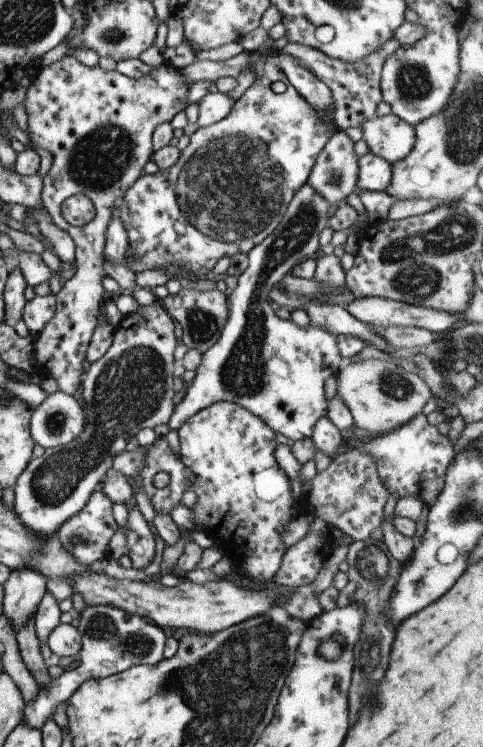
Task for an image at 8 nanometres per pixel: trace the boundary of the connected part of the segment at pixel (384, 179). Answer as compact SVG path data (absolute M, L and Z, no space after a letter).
M372 152L359 156L358 166L358 187L363 190L384 191L392 180L392 165Z

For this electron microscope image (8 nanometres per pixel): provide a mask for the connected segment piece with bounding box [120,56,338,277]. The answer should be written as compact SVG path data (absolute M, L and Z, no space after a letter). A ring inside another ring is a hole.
M258 56L250 69L256 74L254 82L224 120L196 130L176 164L155 174L142 174L125 192L120 206L120 224L128 237L128 250L132 250L132 260L125 260L125 265L135 274L180 264L190 274L203 277L220 258L238 252L248 254L280 224L288 204L306 184L316 158L338 130L336 123L318 116L298 94L276 58ZM277 80L286 84L282 93L272 90Z

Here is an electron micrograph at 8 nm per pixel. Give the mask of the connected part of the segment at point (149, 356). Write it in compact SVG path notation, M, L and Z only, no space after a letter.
M156 299L151 305L138 306L136 312L125 317L126 322L114 329L112 346L108 352L92 364L87 364L86 370L81 376L82 380L82 402L84 402L84 432L68 444L47 448L38 458L34 458L24 468L24 472L18 476L14 490L14 512L18 514L20 522L34 532L38 538L52 538L57 530L78 514L93 492L98 488L107 472L112 469L114 457L122 454L126 444L134 438L142 428L154 428L158 424L167 424L173 418L174 412L174 390L173 366L174 348L178 345L171 316Z

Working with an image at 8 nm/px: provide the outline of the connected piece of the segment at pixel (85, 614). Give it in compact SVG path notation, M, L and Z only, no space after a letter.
M89 605L80 614L79 633L81 636L80 661L72 670L66 670L58 680L52 679L48 686L38 691L34 702L24 705L24 724L41 729L48 718L52 718L56 708L67 701L86 680L105 679L124 672L136 665L155 665L165 658L163 655L167 641L162 628L140 618L138 614L128 614L121 608L106 605Z

